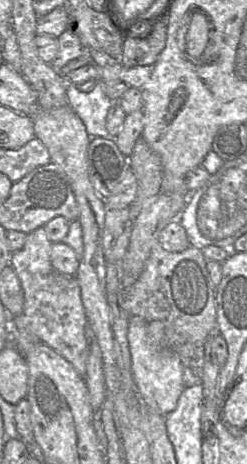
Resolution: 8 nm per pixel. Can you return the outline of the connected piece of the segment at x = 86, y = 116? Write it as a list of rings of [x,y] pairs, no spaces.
[[[96,82],[90,93],[80,91],[76,85],[67,84],[69,106],[79,116],[91,138],[115,139],[106,129],[107,114],[114,104],[105,94],[104,82]]]

